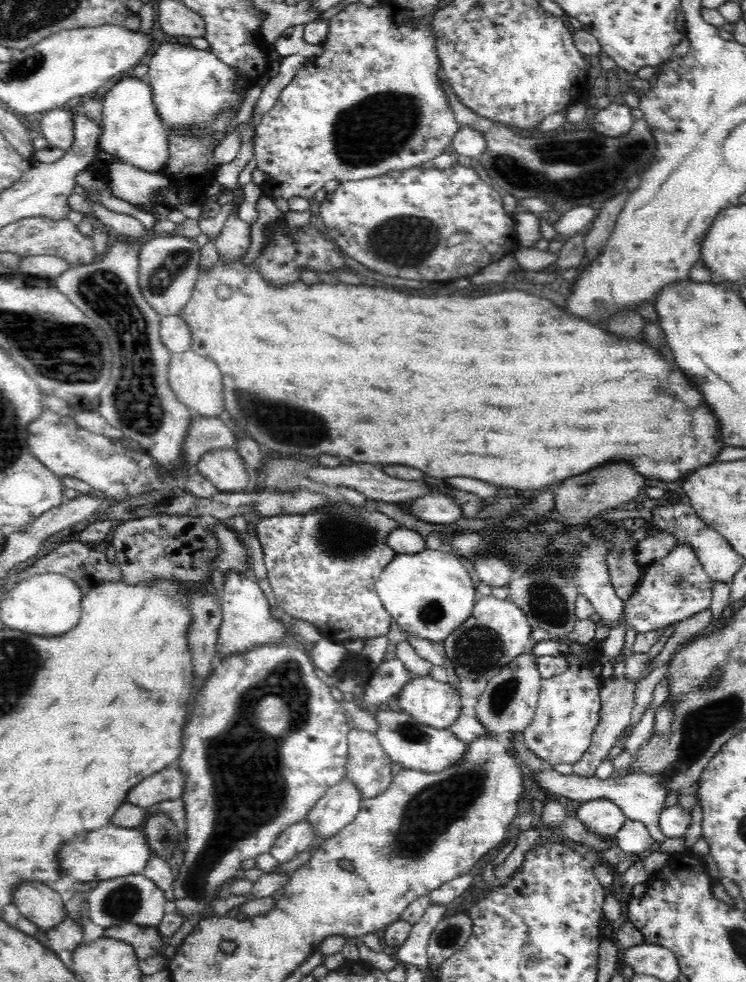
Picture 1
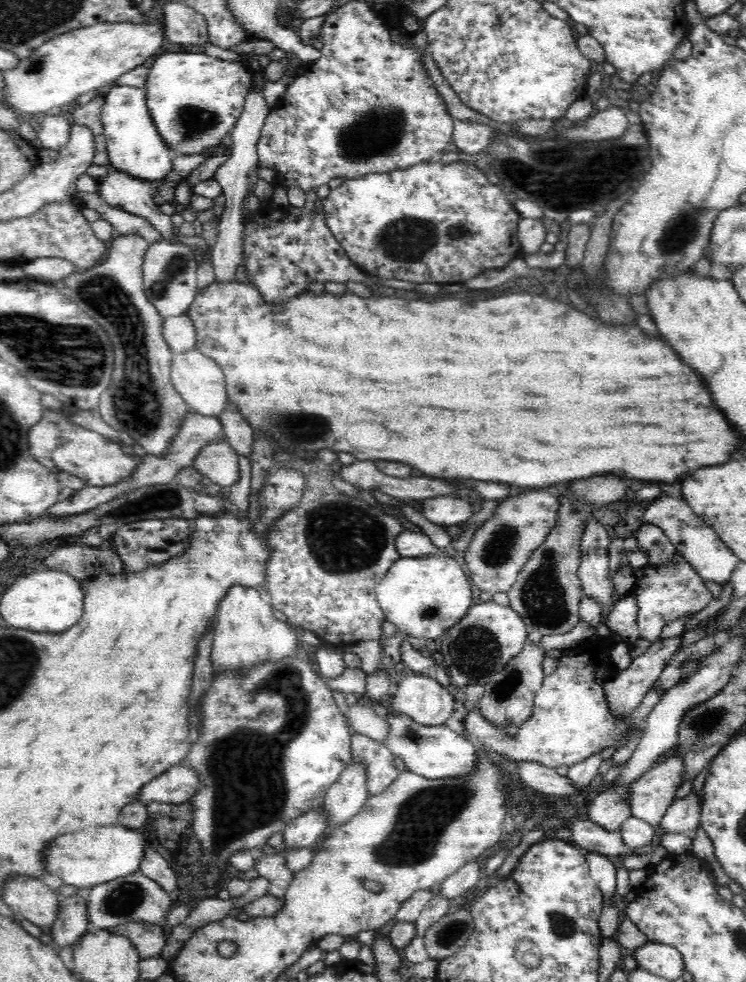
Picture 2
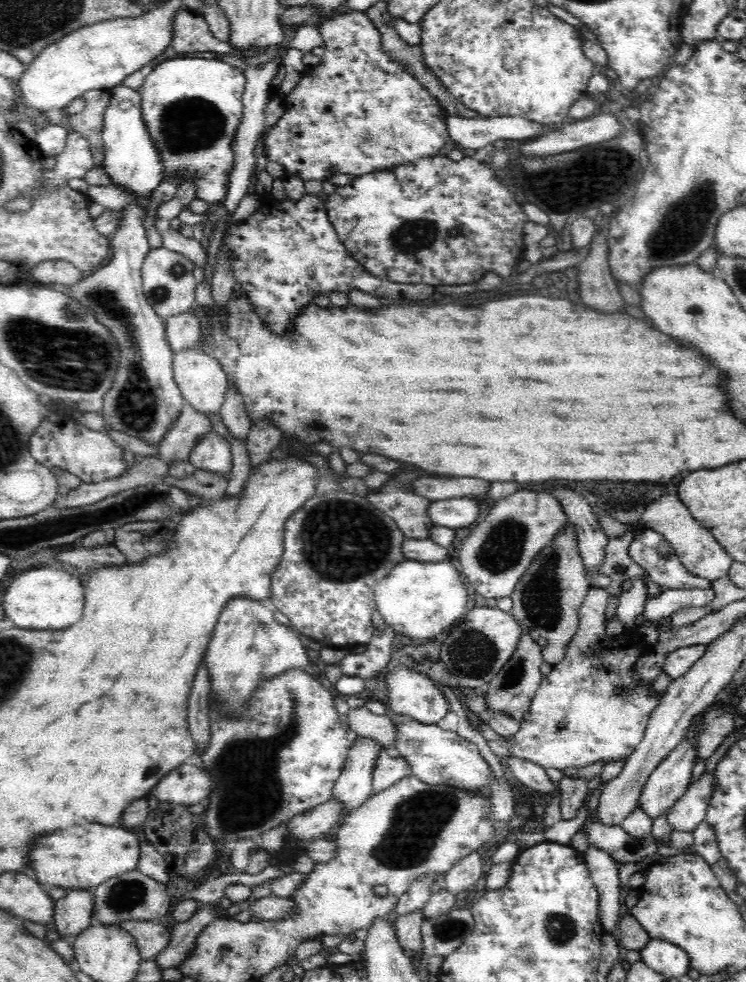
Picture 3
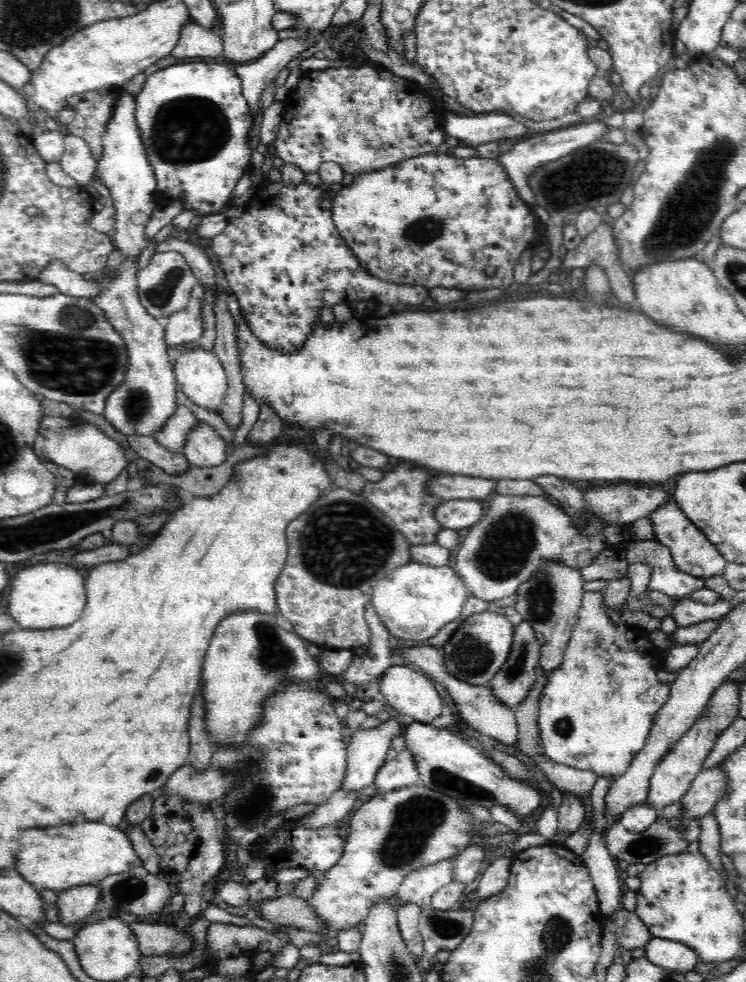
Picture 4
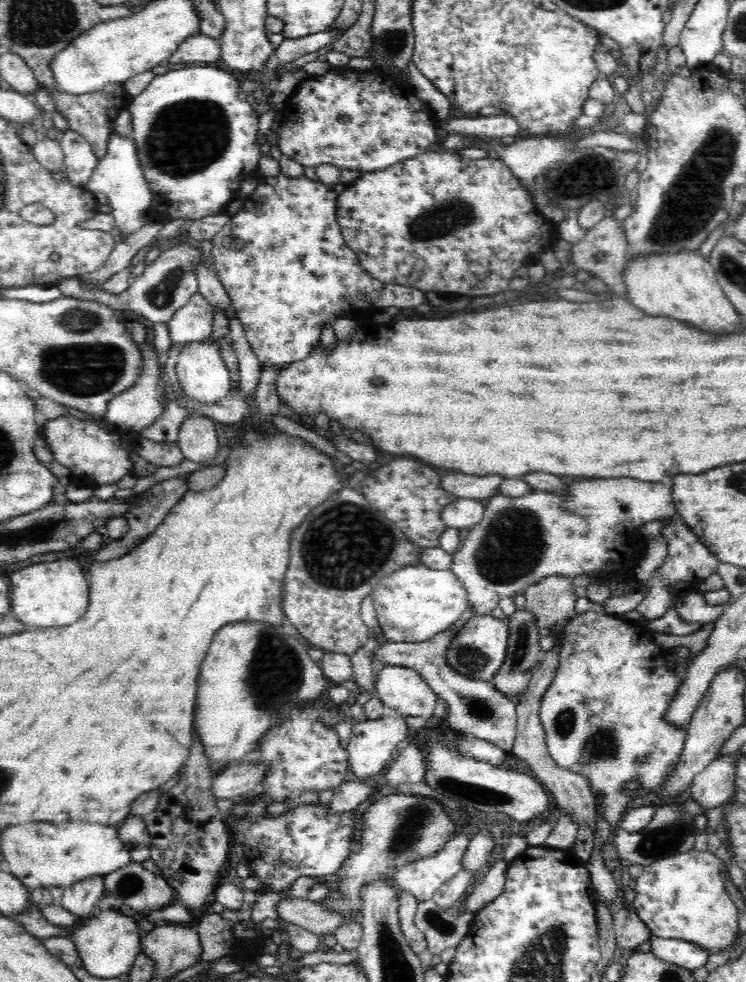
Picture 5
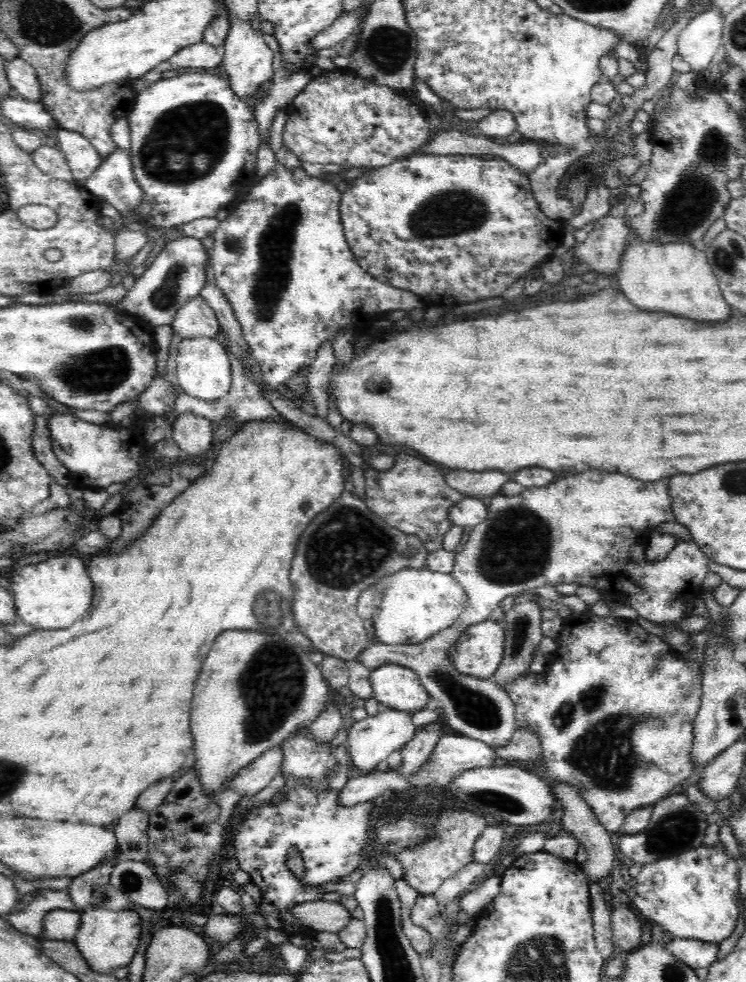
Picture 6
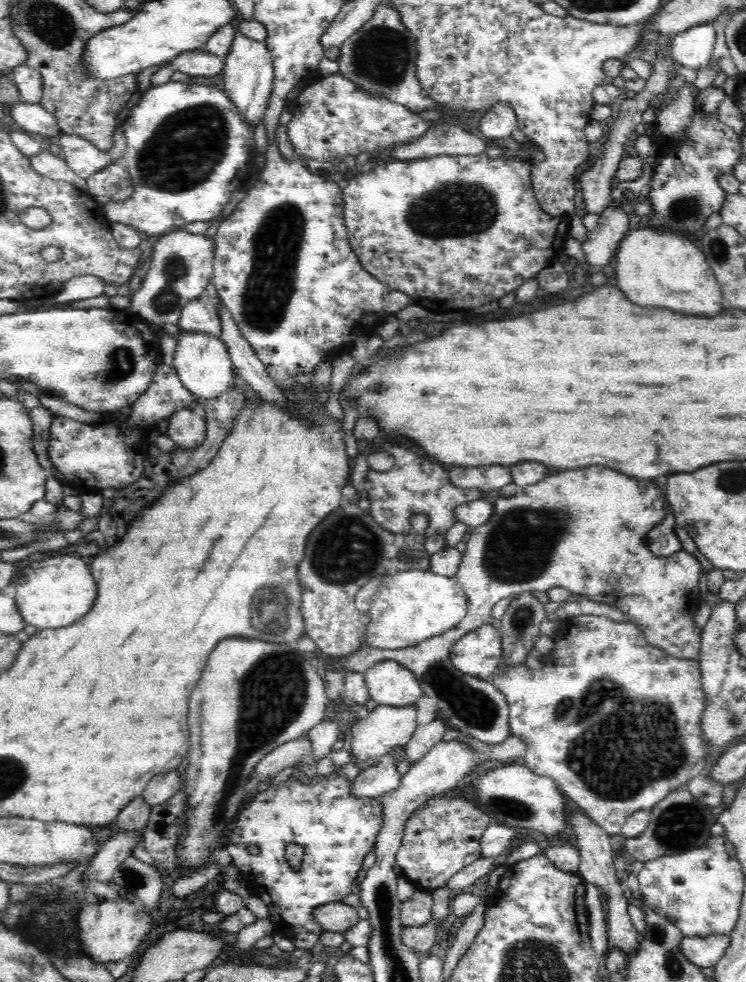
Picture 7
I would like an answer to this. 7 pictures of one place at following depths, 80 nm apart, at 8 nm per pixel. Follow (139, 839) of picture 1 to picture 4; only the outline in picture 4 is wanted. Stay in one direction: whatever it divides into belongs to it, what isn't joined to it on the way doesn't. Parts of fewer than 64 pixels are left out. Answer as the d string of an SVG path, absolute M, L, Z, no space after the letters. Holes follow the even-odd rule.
M103 822L68 823L54 826L54 828L32 828L24 831L21 838L22 840L19 839L20 856L17 857L16 870L28 883L32 883L39 890L48 888L55 892L62 892L70 887L98 884L106 876L124 873L142 864L126 832Z

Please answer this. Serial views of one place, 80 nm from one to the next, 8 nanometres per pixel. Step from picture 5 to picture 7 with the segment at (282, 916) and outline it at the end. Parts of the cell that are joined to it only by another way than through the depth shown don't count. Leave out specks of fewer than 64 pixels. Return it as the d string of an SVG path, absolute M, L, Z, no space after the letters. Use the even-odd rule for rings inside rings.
M339 902L316 907L316 910L312 912L312 919L324 930L340 933L348 930L358 920L361 920L355 908Z

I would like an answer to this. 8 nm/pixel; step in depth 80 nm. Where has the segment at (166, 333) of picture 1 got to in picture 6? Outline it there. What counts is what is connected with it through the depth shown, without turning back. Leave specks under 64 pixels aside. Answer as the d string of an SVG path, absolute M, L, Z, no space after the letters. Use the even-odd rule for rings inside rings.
M201 297L190 299L171 322L173 333L180 338L214 338L221 326L218 324L214 309Z

